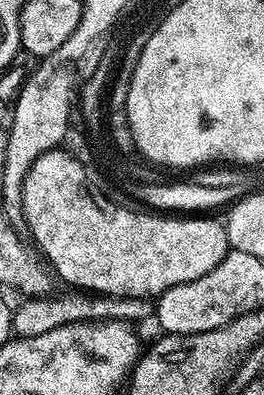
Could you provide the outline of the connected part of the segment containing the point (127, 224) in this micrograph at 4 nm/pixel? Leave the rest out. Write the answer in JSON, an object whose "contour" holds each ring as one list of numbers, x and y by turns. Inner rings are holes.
{"contour":[[56,148,45,152,33,164,33,168,29,168,23,181,21,217,27,221,36,244,43,249,42,257,49,263,50,269,56,275,59,273,71,285,68,287,94,292,100,296,151,300,177,284,185,284,189,280,205,276,205,272,221,264,229,249,227,228,222,221,214,222,209,218,211,216,156,216,151,212,141,214,135,208,130,214,115,214,115,218,103,218,103,214,99,214,99,210,95,210,95,206,88,201,88,196,79,198,76,169,79,158,74,153,66,154,65,151,66,149],[61,222,79,222,79,246,71,248,77,252,65,252,65,248,61,252]]}

